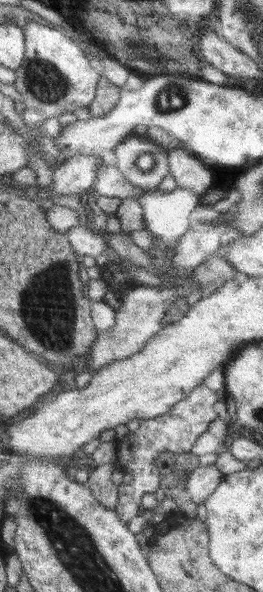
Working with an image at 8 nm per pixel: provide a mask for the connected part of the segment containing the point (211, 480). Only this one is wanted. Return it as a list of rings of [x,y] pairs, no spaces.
[[[211,464],[208,466],[199,465],[189,474],[185,495],[196,504],[203,504],[204,500],[211,495],[217,486],[222,482],[224,474],[221,473],[221,466]]]

